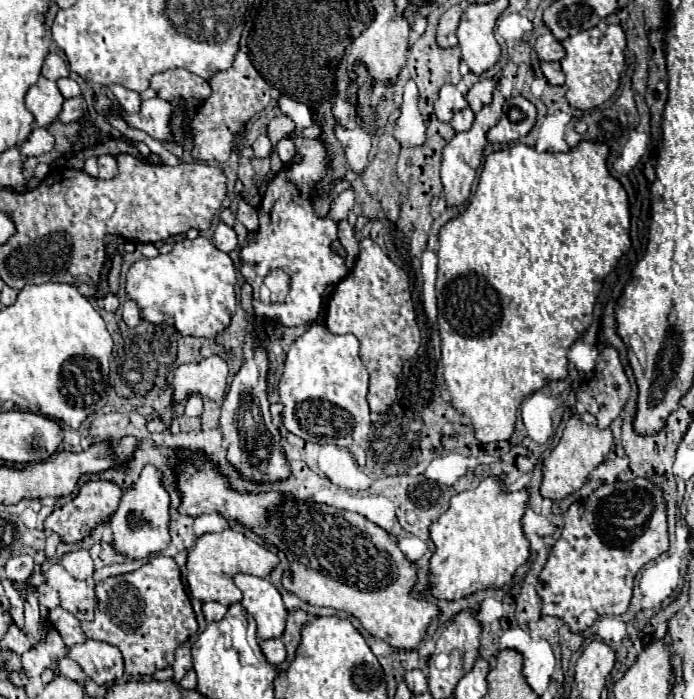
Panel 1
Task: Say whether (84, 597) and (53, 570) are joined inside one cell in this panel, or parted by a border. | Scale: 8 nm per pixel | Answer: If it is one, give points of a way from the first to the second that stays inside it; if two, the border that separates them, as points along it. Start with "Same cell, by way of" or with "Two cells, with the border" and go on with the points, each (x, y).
Same cell, by way of (65, 590)

